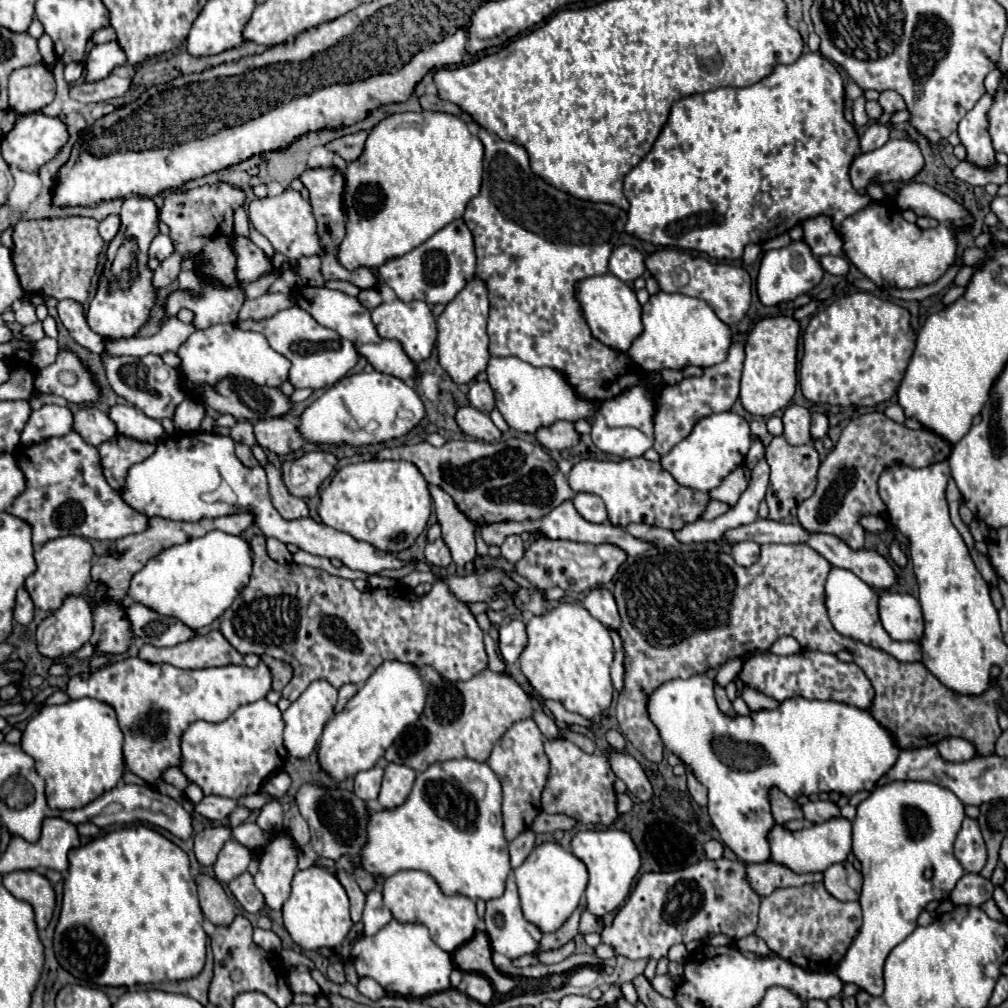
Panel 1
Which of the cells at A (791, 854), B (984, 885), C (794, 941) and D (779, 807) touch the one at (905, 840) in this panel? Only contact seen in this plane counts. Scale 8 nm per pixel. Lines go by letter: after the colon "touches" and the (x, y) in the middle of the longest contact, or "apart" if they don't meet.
A: touches (850, 836)
B: touches (955, 884)
C: touches (853, 937)
D: apart

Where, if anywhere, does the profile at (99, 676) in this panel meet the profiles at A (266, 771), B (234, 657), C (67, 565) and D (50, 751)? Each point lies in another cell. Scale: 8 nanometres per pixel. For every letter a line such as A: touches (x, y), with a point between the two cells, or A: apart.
A: touches (211, 722)
B: touches (186, 668)
C: apart
D: touches (116, 720)

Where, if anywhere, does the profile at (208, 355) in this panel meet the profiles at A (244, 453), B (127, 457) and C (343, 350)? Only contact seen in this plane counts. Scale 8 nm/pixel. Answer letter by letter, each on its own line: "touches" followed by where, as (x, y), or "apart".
A: apart
B: apart
C: touches (269, 346)

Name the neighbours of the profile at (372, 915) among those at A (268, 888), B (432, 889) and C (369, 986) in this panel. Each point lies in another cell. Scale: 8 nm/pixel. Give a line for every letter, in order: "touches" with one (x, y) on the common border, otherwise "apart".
A: apart
B: touches (385, 904)
C: apart

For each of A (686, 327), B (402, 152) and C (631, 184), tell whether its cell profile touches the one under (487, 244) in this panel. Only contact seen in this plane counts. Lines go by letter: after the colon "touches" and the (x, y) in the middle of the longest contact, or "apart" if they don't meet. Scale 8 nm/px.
A: touches (636, 363)
B: touches (482, 172)
C: touches (625, 221)

